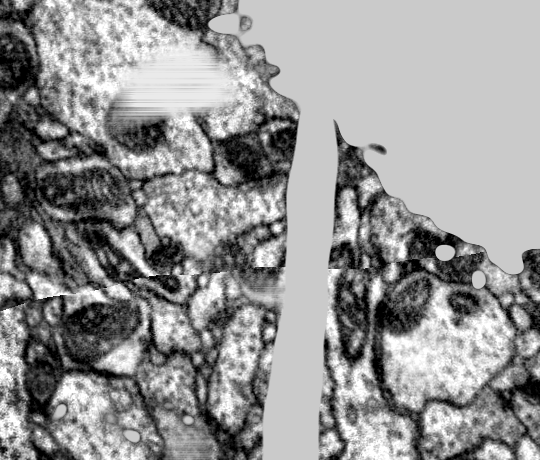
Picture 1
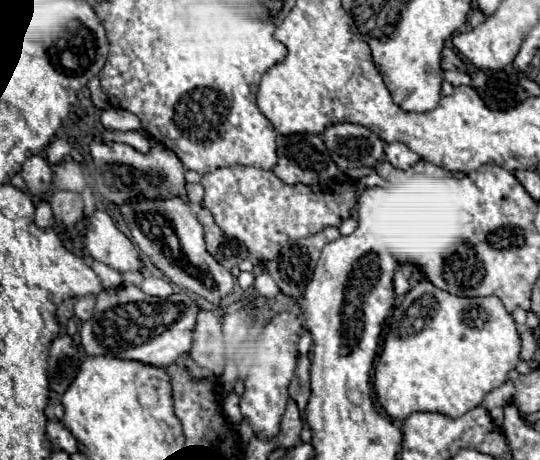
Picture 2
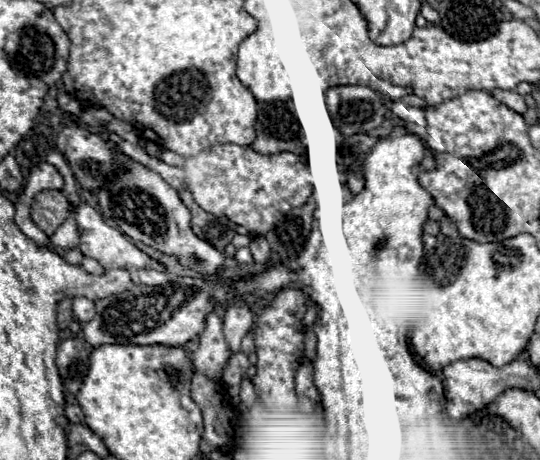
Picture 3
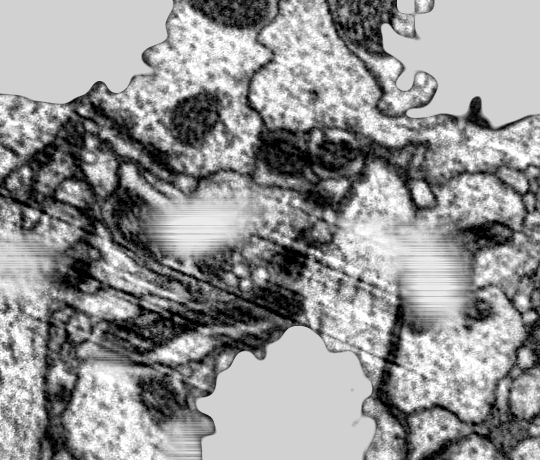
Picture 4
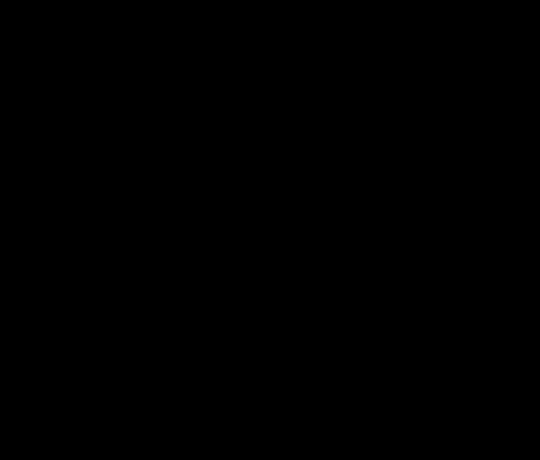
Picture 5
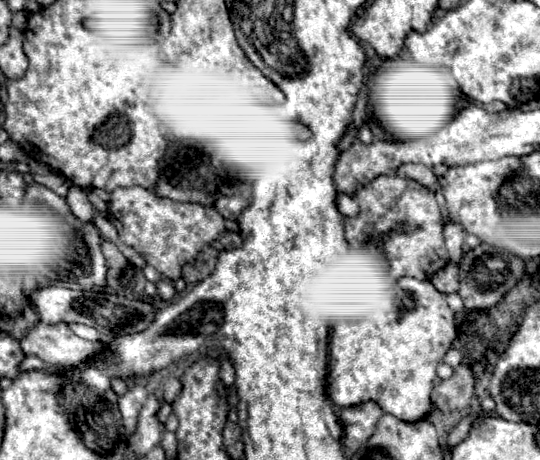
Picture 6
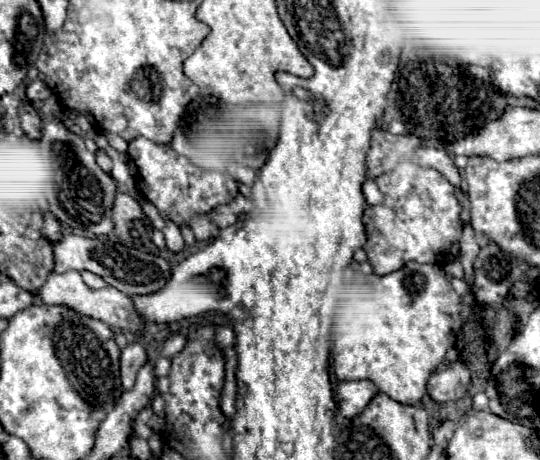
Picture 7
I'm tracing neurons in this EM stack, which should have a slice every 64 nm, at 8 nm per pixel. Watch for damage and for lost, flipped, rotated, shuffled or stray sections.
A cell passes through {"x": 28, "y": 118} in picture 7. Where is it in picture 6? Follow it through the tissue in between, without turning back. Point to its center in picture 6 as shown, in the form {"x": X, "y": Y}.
{"x": 11, "y": 187}

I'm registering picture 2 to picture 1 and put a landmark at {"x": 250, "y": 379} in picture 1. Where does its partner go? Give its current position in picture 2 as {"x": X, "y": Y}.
{"x": 285, "y": 385}

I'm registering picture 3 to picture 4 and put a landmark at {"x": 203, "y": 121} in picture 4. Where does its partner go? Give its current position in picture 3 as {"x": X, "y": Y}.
{"x": 193, "y": 91}

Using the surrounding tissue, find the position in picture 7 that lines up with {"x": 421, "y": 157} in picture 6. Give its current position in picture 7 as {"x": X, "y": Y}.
{"x": 445, "y": 147}

